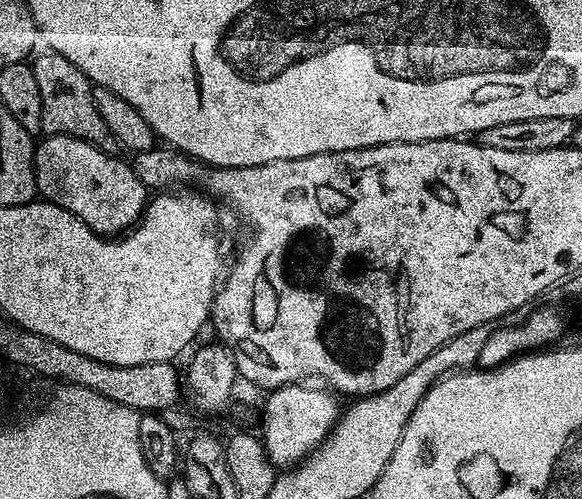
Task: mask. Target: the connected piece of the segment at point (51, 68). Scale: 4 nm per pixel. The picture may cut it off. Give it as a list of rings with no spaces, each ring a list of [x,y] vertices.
[[[52,52],[44,53],[38,53],[31,62],[35,80],[39,80],[39,96],[43,96],[42,131],[46,135],[66,134],[72,138],[82,138],[84,142],[92,142],[103,152],[120,155],[123,148],[119,140],[115,140],[107,124],[103,124],[103,116],[99,116],[97,111],[97,105],[93,99],[95,89],[93,83],[84,72],[75,68],[75,64],[71,64],[71,60],[67,60],[67,56]]]

